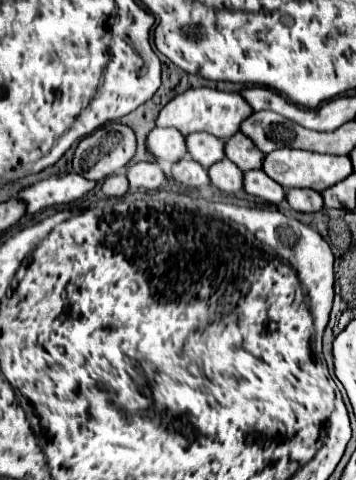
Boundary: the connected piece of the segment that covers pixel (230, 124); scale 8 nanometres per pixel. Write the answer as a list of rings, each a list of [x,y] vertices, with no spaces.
[[[210,87],[200,89],[188,89],[180,95],[176,95],[168,105],[160,111],[156,125],[158,127],[176,127],[182,131],[182,135],[190,135],[196,131],[212,133],[220,139],[230,139],[230,135],[238,133],[238,123],[246,119],[246,115],[252,115],[254,109],[246,99],[242,99],[240,93],[228,93],[228,91],[216,91]]]

